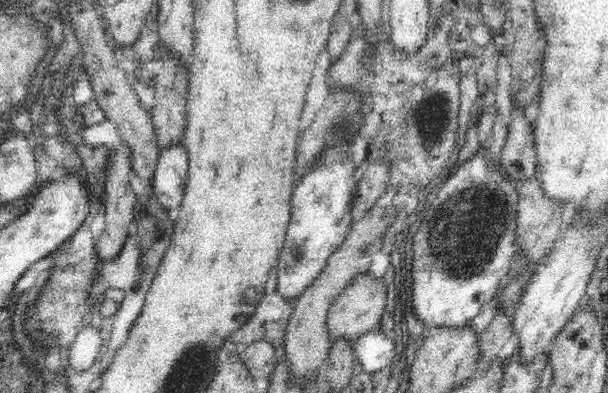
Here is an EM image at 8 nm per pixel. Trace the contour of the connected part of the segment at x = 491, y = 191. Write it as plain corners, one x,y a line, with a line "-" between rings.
486,151
474,153
464,165
446,177
433,195
430,207
424,213
424,221
414,235
414,257
412,257
412,307
418,321
427,328
464,327
476,317
480,309
494,298
501,281
509,271
517,255
517,205
519,183
508,173
499,169
499,155
494,167
488,171

